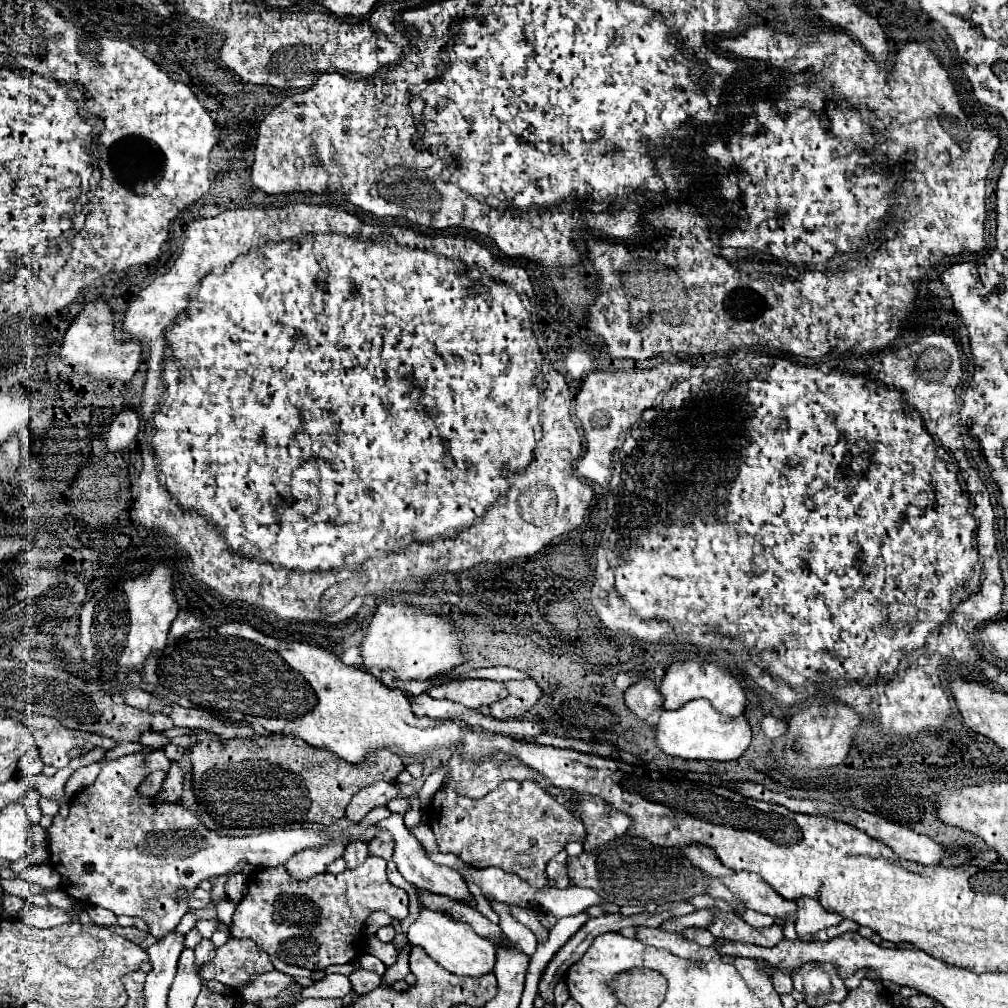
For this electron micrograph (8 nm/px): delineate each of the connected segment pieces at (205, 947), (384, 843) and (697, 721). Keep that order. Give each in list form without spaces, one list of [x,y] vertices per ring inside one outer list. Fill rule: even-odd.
[[[202,939],[196,947],[194,947],[194,951],[196,951],[196,967],[202,967],[204,963],[208,963],[214,955],[216,955],[216,945],[210,941],[210,939]]]
[[[382,831],[382,835],[376,835],[372,839],[370,855],[376,855],[376,857],[382,857],[382,859],[390,861],[392,853],[394,853],[394,839],[390,839],[388,831]]]
[[[706,699],[686,703],[676,711],[664,711],[656,725],[656,739],[666,755],[682,759],[706,759],[706,761],[732,761],[738,759],[750,745],[752,731],[744,715],[726,717],[718,715]]]

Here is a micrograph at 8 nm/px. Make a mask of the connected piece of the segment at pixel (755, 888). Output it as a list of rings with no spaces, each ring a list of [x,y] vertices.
[[[738,871],[726,879],[726,887],[730,887],[730,891],[734,891],[734,895],[738,895],[748,909],[774,919],[796,919],[796,903],[782,899],[782,895],[774,893],[774,889],[764,879],[758,879],[758,875]]]

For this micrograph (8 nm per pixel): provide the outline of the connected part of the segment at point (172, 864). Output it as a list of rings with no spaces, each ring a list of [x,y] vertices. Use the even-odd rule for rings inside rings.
[[[150,749],[132,753],[120,759],[104,759],[100,765],[100,773],[94,785],[74,795],[70,803],[68,817],[54,815],[52,825],[48,827],[50,835],[50,857],[52,867],[66,877],[64,891],[74,901],[84,901],[98,907],[112,911],[114,915],[128,915],[140,917],[150,927],[150,935],[162,939],[166,933],[174,931],[180,919],[188,913],[186,899],[198,887],[200,881],[212,879],[218,875],[228,875],[240,861],[250,863],[254,867],[278,867],[284,865],[294,853],[306,847],[320,847],[330,843],[324,831],[316,827],[294,827],[294,829],[276,829],[260,835],[246,835],[246,837],[230,837],[210,831],[202,825],[200,817],[192,811],[182,807],[180,803],[162,801],[158,797],[144,797],[140,795],[138,787],[148,777],[150,769],[146,767],[146,755]],[[176,889],[186,889],[180,897]]]

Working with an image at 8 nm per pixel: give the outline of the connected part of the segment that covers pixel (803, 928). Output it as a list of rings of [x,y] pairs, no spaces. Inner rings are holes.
[[[802,897],[802,899],[796,899],[796,903],[798,903],[796,931],[800,935],[813,935],[820,931],[820,929],[838,925],[842,921],[840,915],[826,913],[824,907],[816,899]]]

